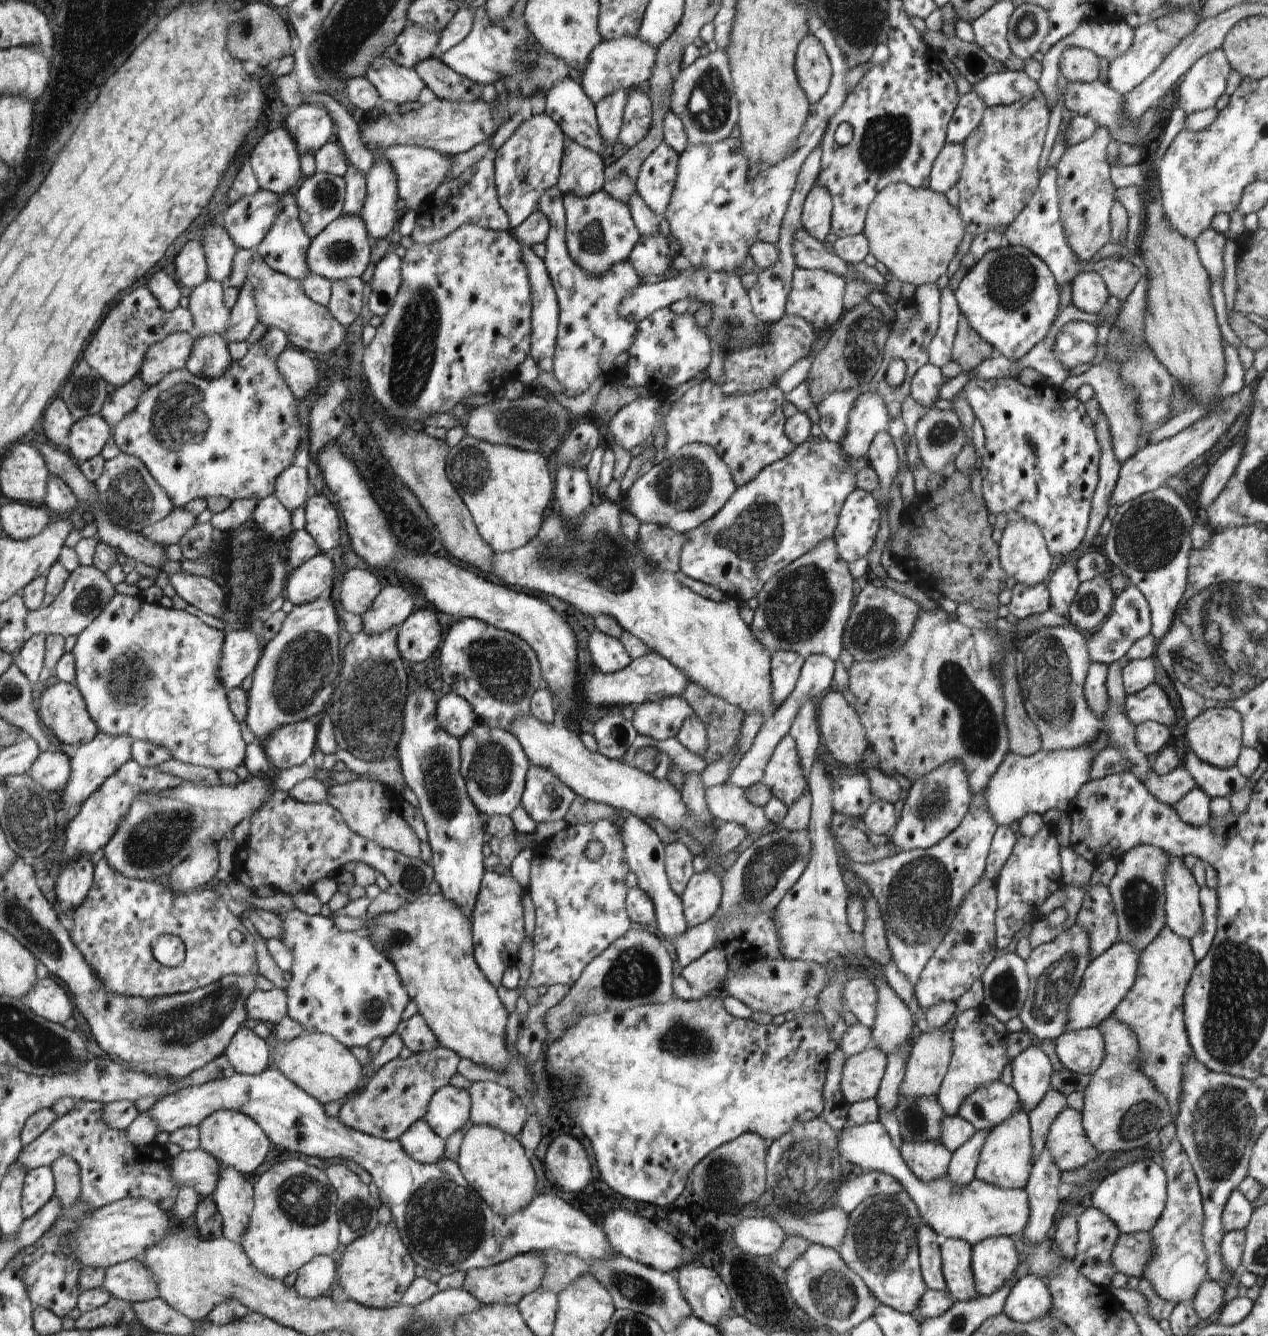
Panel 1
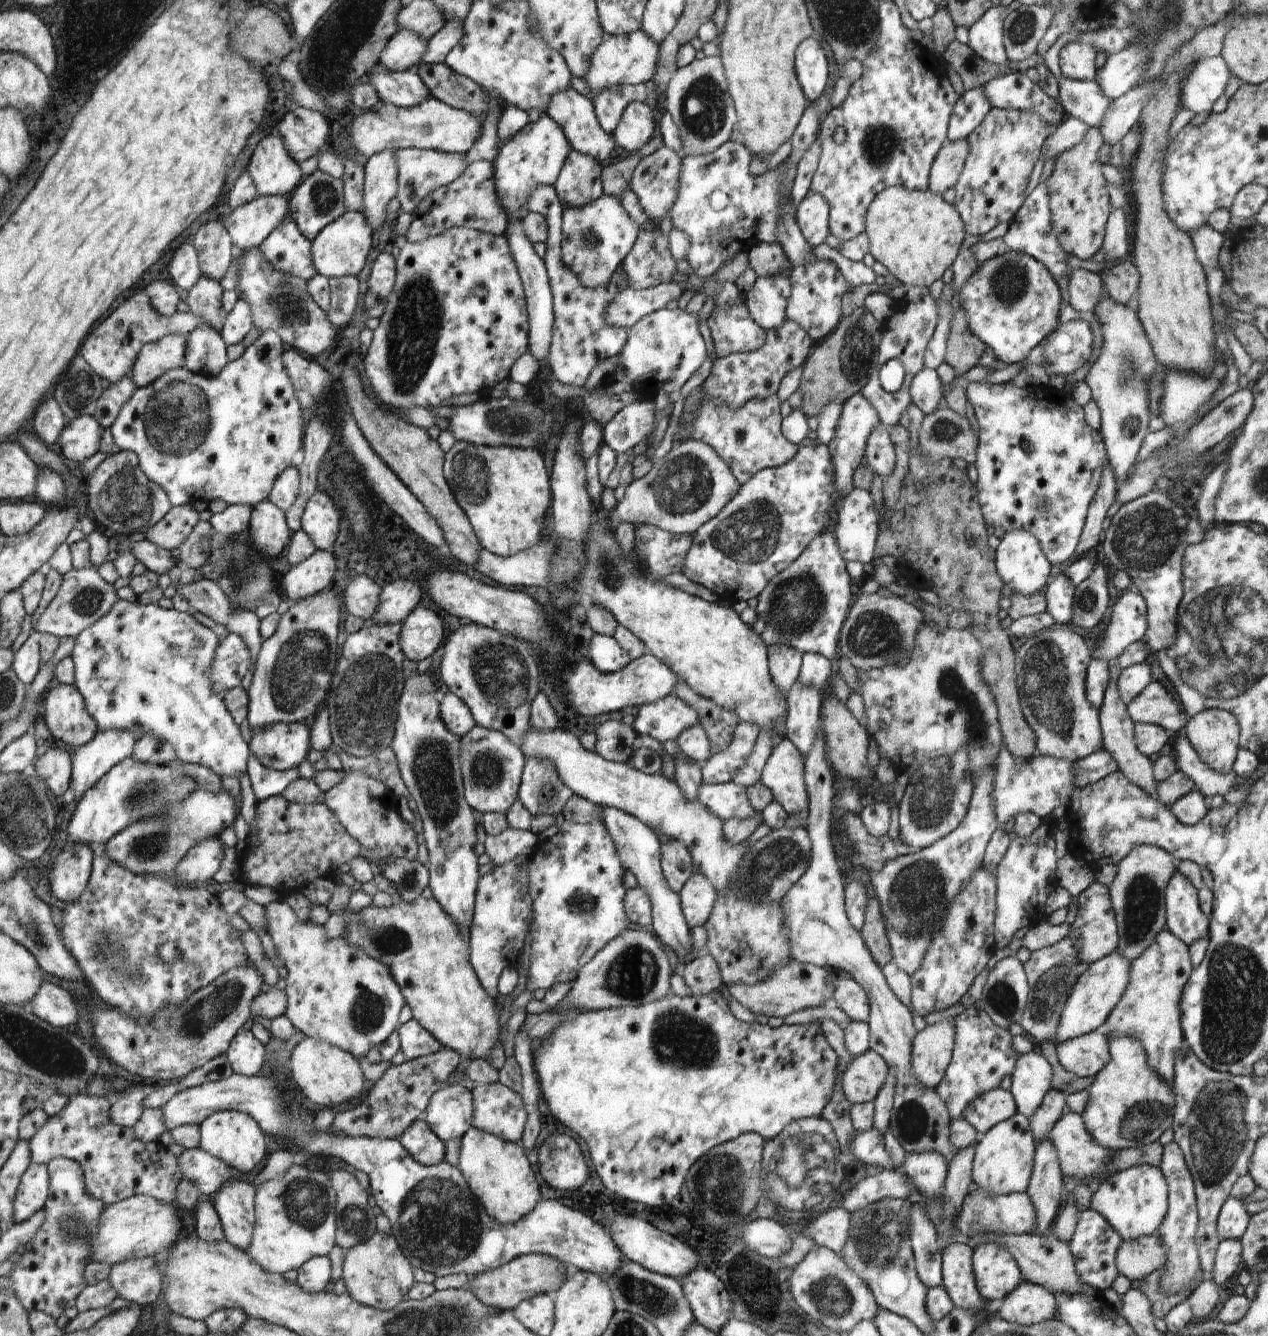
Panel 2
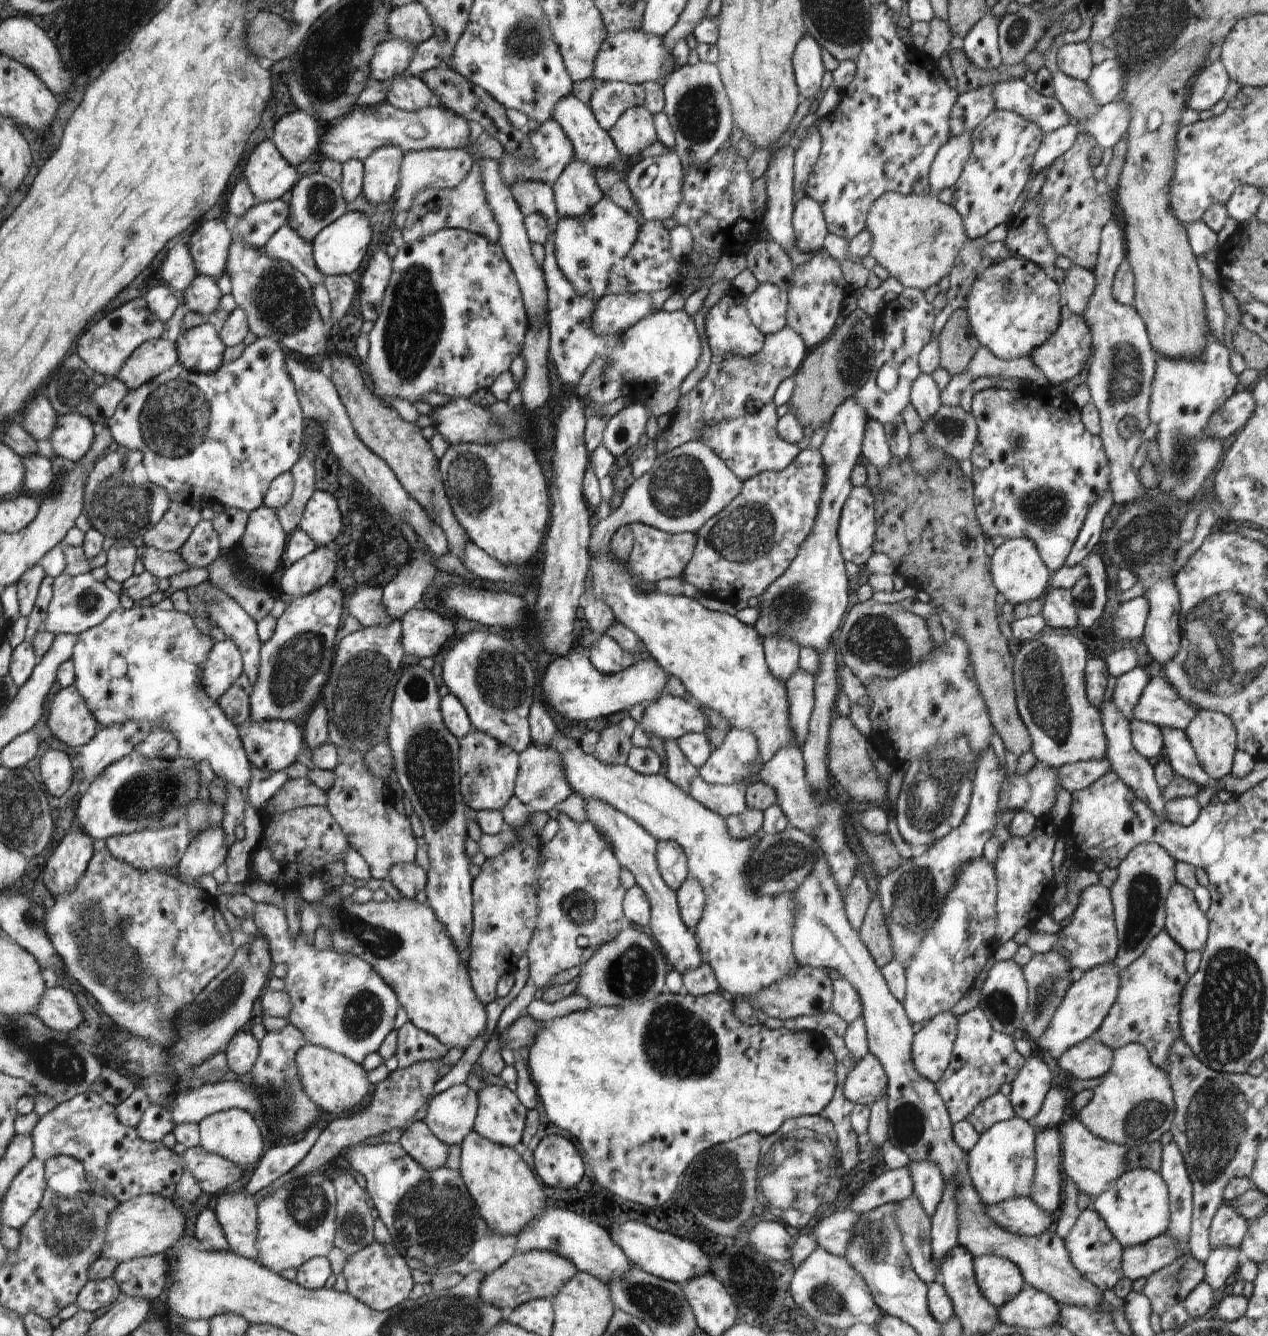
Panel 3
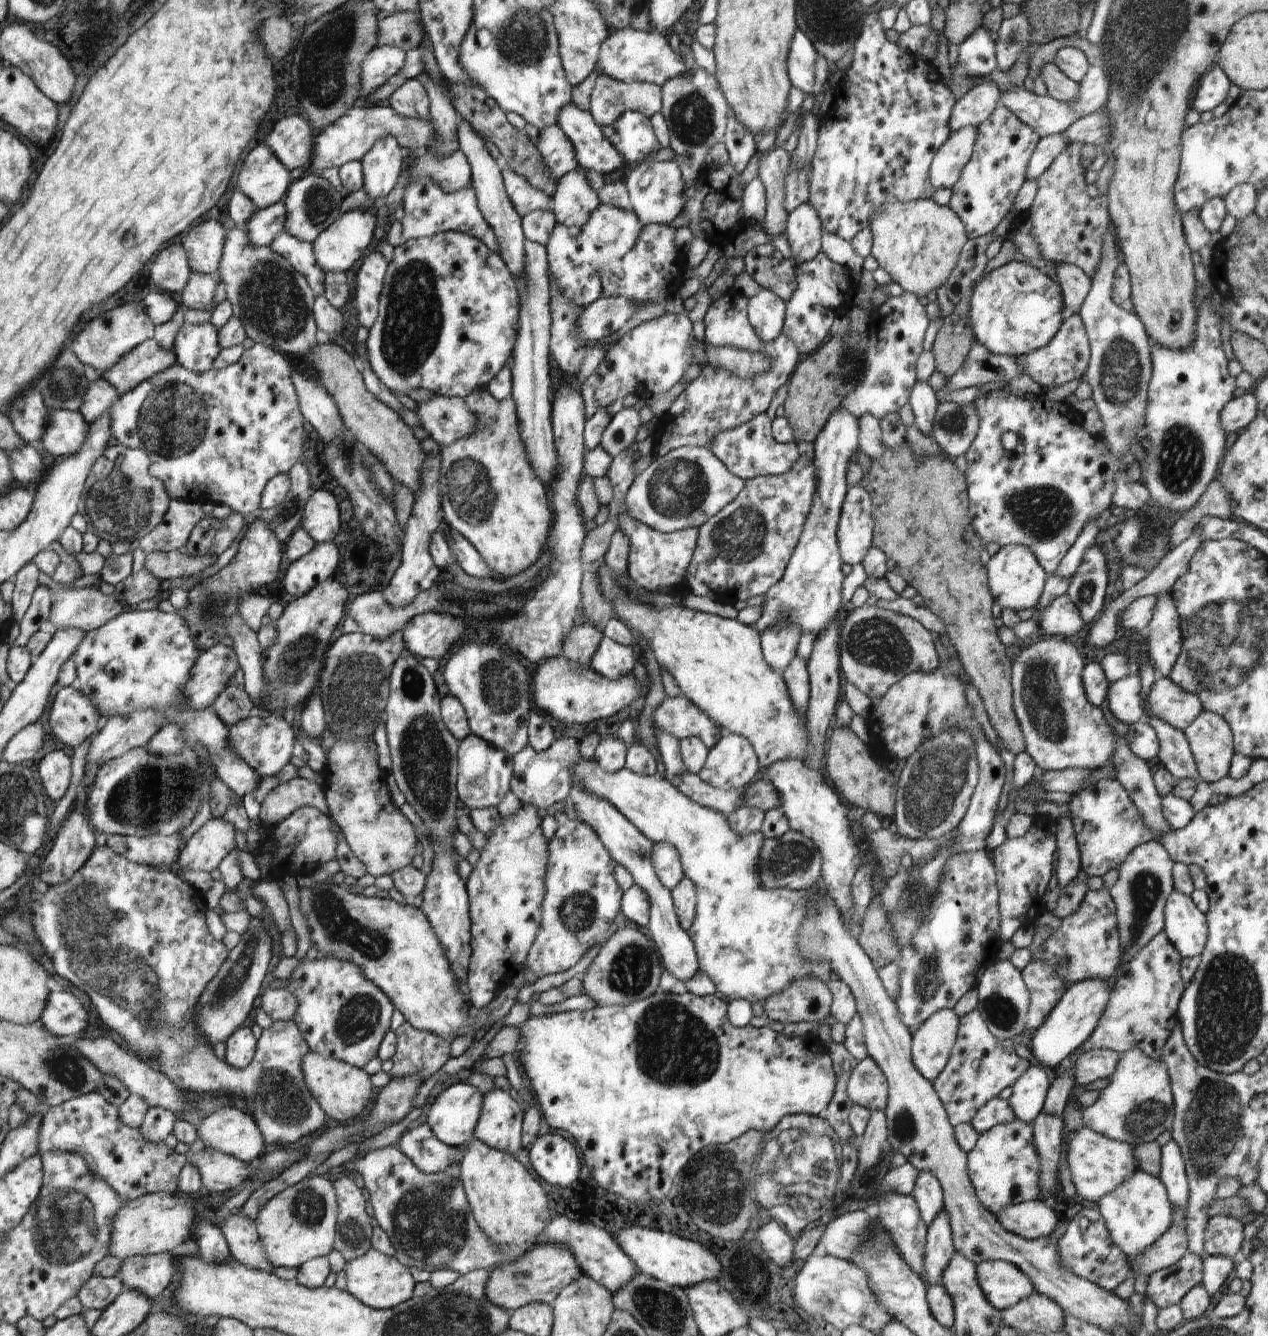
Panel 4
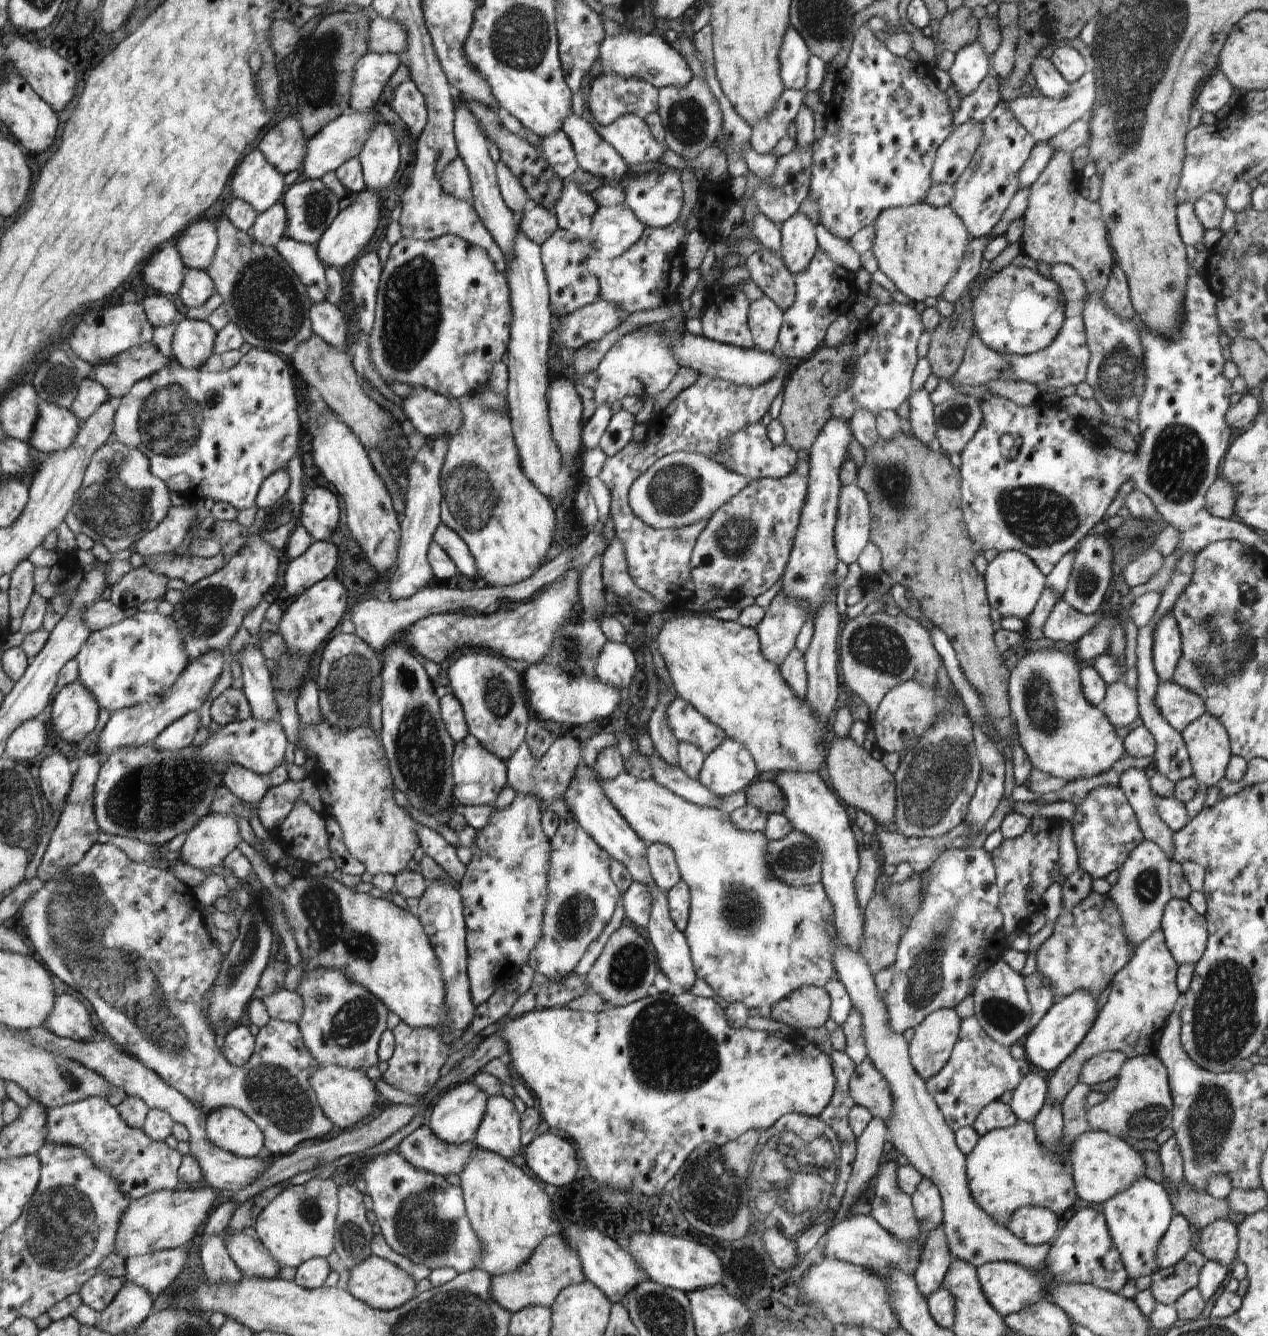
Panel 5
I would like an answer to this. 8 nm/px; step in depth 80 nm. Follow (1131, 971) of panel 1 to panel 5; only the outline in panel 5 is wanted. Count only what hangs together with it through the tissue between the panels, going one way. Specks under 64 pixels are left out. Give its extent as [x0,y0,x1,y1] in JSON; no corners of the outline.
[1024,991,1096,1075]

